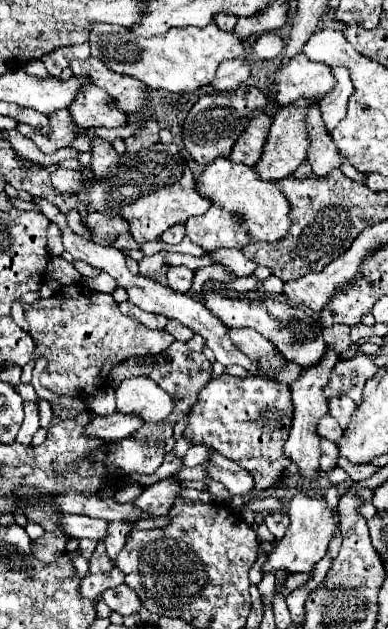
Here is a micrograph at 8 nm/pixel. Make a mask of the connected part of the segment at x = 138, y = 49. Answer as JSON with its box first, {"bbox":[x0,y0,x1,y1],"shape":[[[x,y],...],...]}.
{"bbox":[88,23,244,93],"shape":[[[216,23],[208,27],[174,27],[166,35],[154,35],[150,39],[130,35],[120,25],[94,25],[88,39],[92,55],[102,57],[110,69],[122,75],[130,75],[150,85],[152,89],[166,89],[172,93],[194,91],[212,81],[218,65],[224,59],[244,59],[244,45],[234,33],[218,29]]]}

